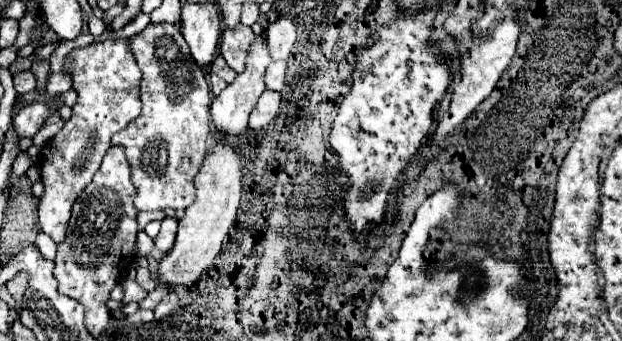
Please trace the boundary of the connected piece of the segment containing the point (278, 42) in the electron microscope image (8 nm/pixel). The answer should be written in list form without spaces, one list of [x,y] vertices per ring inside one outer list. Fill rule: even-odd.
[[[279,17],[277,21],[269,23],[269,27],[265,29],[265,35],[267,35],[269,49],[271,49],[271,57],[273,59],[287,59],[291,55],[293,45],[295,45],[297,25],[293,19]]]

